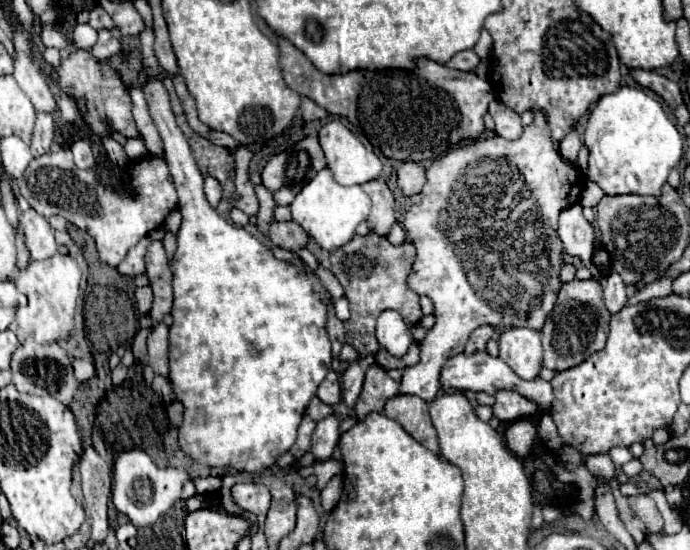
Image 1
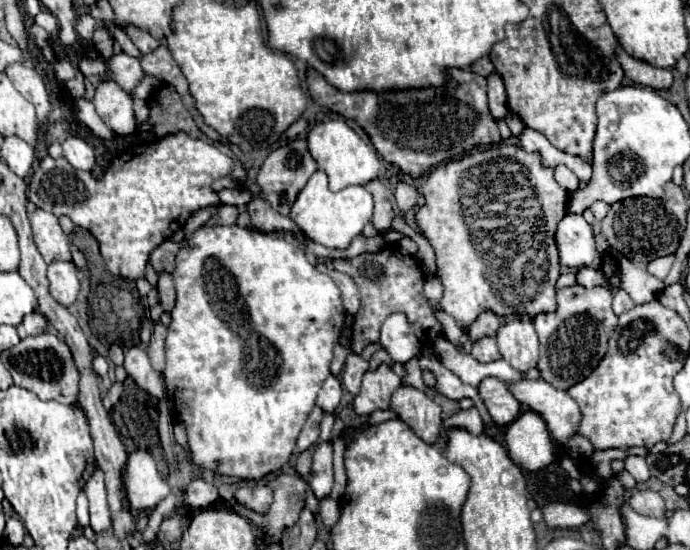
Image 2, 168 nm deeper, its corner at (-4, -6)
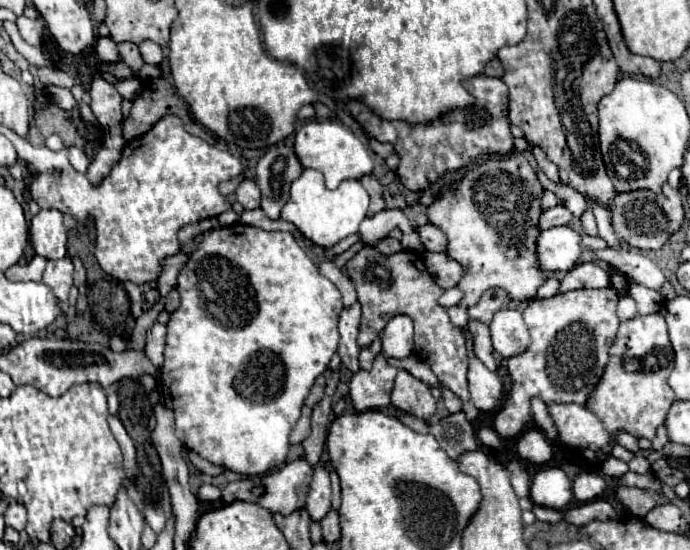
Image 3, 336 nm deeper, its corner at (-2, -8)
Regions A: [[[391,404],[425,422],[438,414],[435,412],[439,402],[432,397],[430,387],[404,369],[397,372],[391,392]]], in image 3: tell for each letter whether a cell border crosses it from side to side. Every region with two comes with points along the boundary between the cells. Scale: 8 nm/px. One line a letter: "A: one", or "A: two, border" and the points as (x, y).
A: one

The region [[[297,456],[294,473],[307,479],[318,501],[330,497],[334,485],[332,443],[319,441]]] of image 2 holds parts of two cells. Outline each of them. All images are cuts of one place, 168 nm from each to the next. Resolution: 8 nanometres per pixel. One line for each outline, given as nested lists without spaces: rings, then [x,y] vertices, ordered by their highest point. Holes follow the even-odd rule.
[[[325,441],[317,443],[307,482],[309,490],[313,491],[318,501],[330,497],[334,485],[332,443]]]
[[[312,445],[310,448],[307,448],[307,450],[304,450],[304,452],[297,454],[298,458],[296,458],[295,461],[294,473],[297,473],[300,476],[303,476],[304,479],[307,479],[312,468],[315,450],[317,450],[317,445]]]

